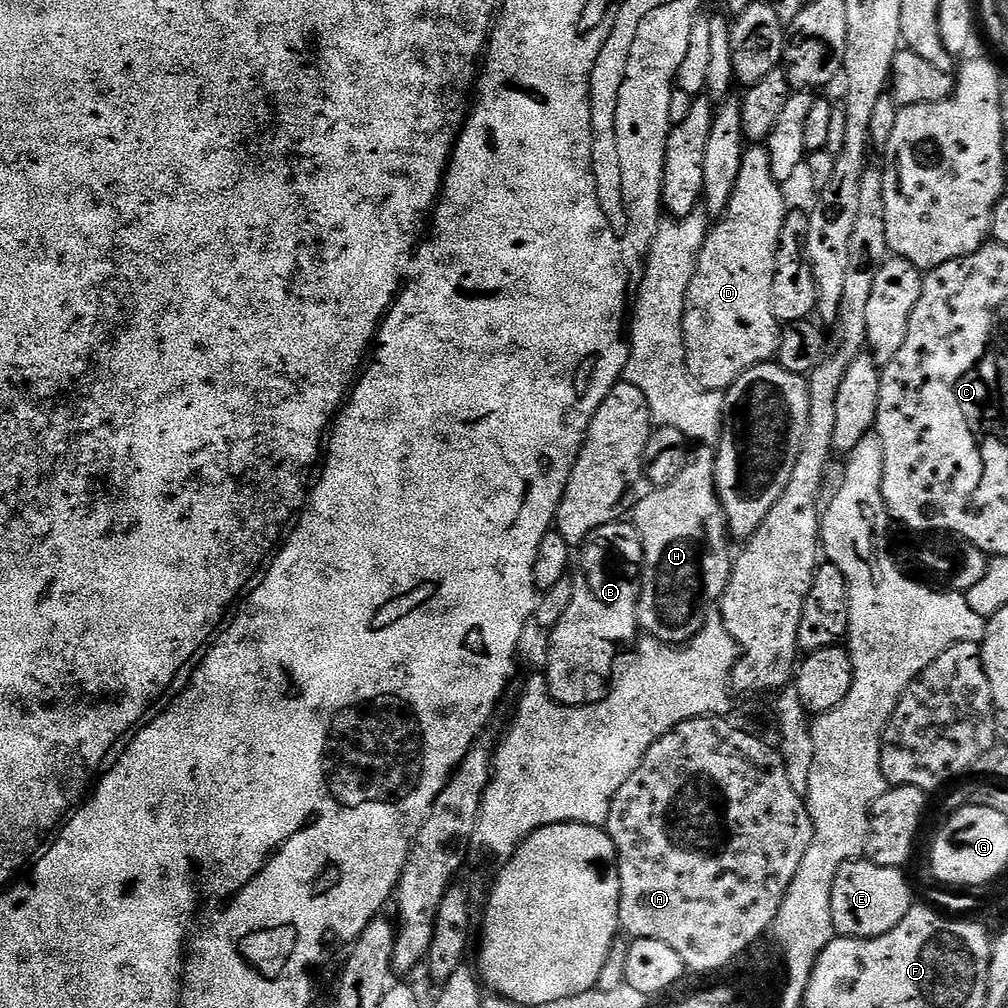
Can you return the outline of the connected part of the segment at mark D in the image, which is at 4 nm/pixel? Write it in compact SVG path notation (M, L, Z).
M745 147L742 170L738 174L738 182L734 182L730 206L726 206L724 215L709 227L684 307L686 366L692 379L705 392L723 393L738 377L746 374L746 370L769 363L780 349L782 325L774 314L772 287L776 251L780 245L784 220L790 211L789 205L784 205L784 191L774 174L770 174L770 154L767 147Z

